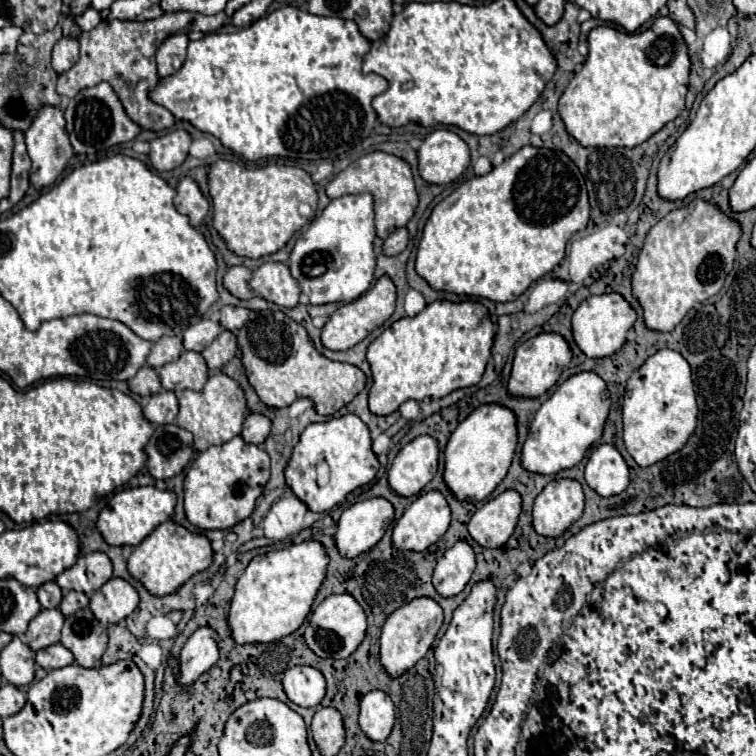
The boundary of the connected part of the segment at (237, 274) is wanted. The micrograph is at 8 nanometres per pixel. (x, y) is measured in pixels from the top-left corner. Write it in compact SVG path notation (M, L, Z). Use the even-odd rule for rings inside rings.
M230 267L228 271L226 271L226 275L224 275L224 287L234 295L234 297L238 297L238 299L252 299L254 297L254 293L248 289L248 281L250 281L250 277L252 277L252 273L250 273L250 269L246 269L246 267Z

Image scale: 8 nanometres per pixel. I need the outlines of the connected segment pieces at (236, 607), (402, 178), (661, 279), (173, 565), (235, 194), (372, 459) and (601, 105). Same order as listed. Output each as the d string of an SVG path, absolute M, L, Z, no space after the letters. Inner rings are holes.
M304 541L280 551L254 557L236 583L228 627L236 645L272 643L294 633L312 609L322 585L328 557L318 541Z
M368 153L354 163L350 163L344 171L340 171L328 185L326 185L326 195L330 199L342 197L342 195L360 195L360 193L370 193L374 197L374 213L376 213L376 235L380 239L386 239L394 229L404 227L410 217L414 215L414 209L418 205L418 195L414 189L414 179L412 179L412 169L410 165L394 155L388 153Z
M700 199L658 221L646 235L630 281L632 295L644 311L644 325L652 331L668 333L684 319L694 303L716 295L732 271L738 239L740 225Z
M172 519L164 521L160 527L156 527L130 555L128 559L128 571L130 575L140 581L150 595L164 597L168 593L174 593L184 581L188 581L192 575L208 569L212 563L212 549L210 541L204 535L190 533L188 529L176 525Z
M220 159L210 165L208 193L212 199L214 229L218 231L218 235L224 239L226 247L234 255L250 257L250 259L260 259L264 255L282 249L296 231L300 231L304 225L308 225L314 219L316 205L318 205L316 185L312 183L310 175L300 167L286 167L286 165L266 165L258 169L246 169L232 161Z
M342 415L322 423L310 423L302 435L298 445L292 451L292 457L284 469L286 485L292 493L316 513L324 513L338 505L348 493L370 483L378 473L378 459L372 451L370 431L366 423L362 423L356 415ZM318 463L328 463L330 467L330 483L326 487L318 487L316 483L316 467Z
M658 17L650 29L622 33L614 27L596 27L588 35L588 57L564 89L558 115L582 147L636 147L674 121L688 91L690 59L678 25Z

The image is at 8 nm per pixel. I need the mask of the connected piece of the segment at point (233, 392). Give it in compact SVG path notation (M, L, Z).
M224 373L210 375L206 385L200 391L184 391L178 393L178 415L176 425L190 431L194 435L194 451L202 453L210 445L222 445L236 437L242 429L242 421L246 417L246 399L236 381L232 381Z

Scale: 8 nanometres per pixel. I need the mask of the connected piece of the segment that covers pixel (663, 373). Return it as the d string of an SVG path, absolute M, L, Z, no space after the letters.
M662 349L630 375L622 403L622 421L626 451L640 467L650 467L686 445L696 429L698 407L690 365L680 353Z

